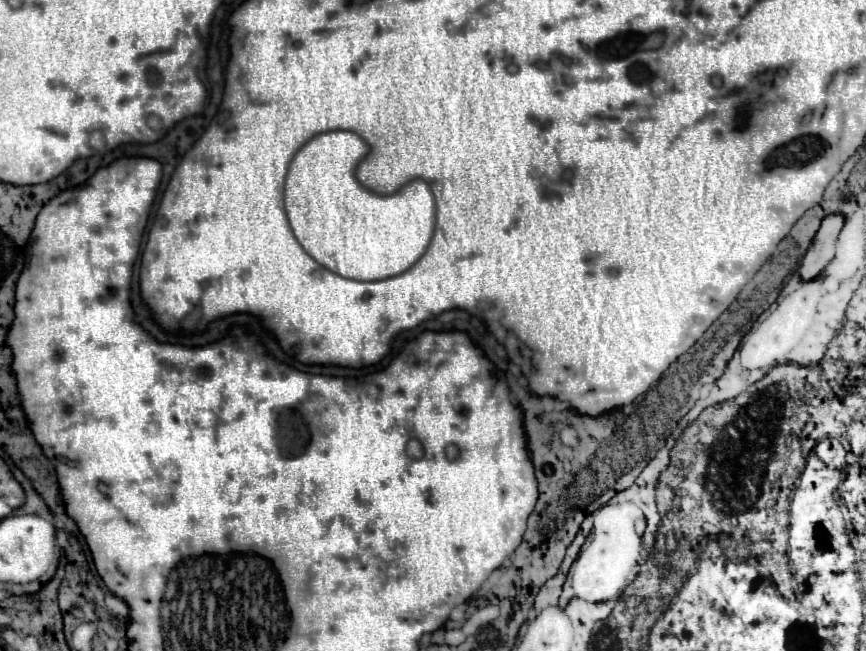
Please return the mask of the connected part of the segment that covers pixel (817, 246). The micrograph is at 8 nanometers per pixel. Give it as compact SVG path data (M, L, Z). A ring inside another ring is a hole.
M828 214L822 220L822 226L818 234L814 236L810 248L806 250L800 266L800 276L804 280L812 280L820 276L820 272L828 266L828 262L834 258L834 246L840 236L840 230L844 226L844 216L842 214Z

